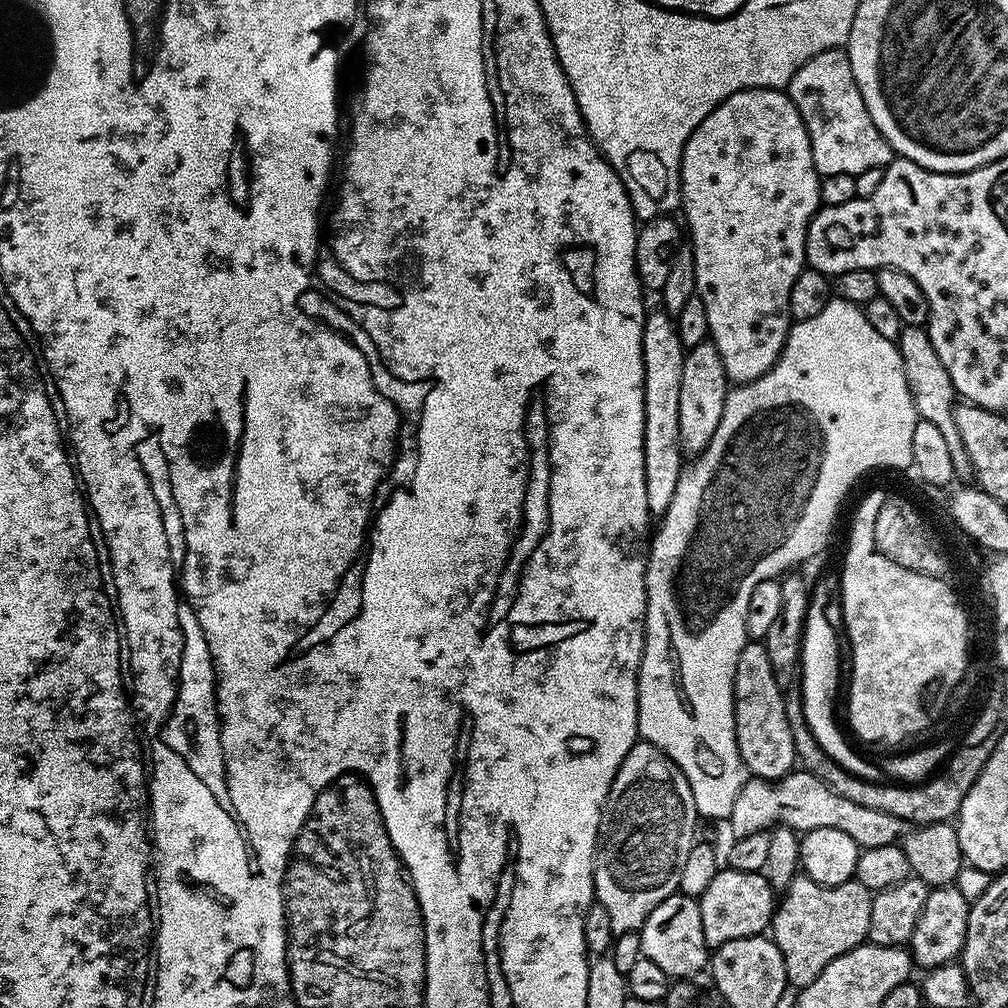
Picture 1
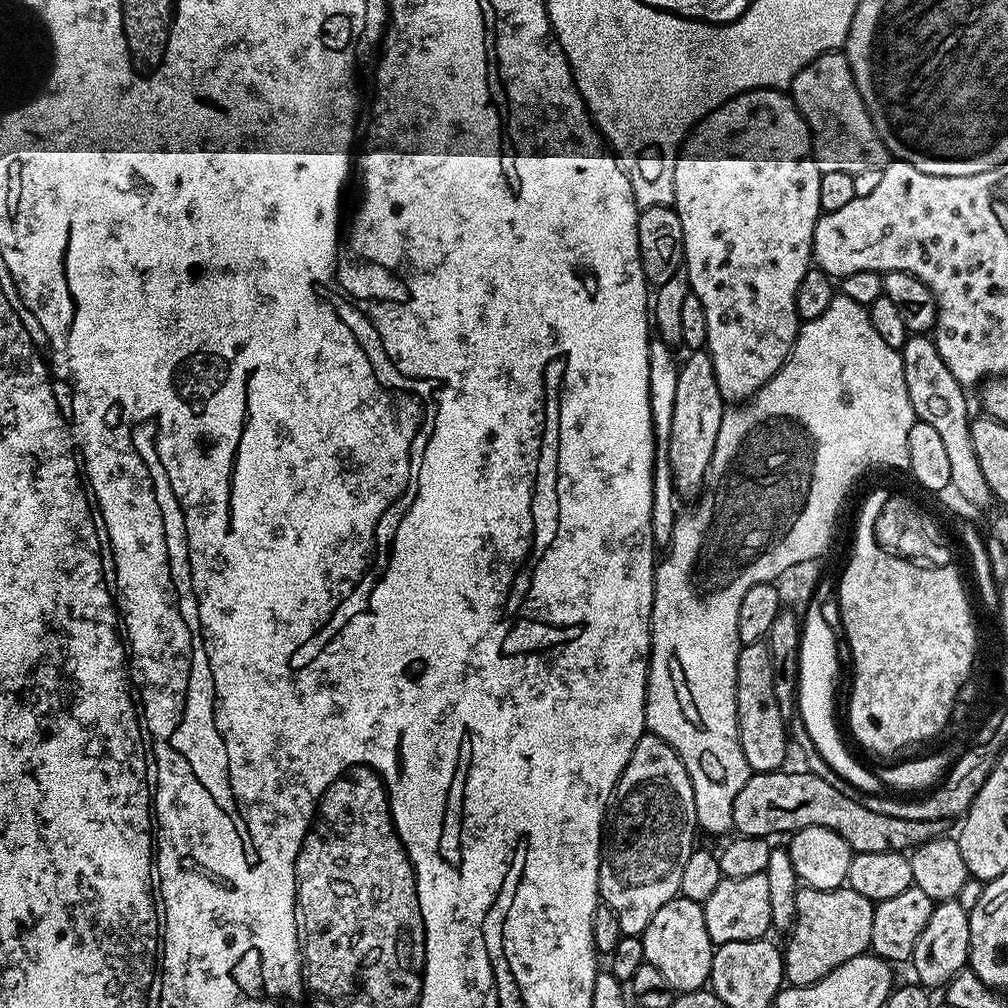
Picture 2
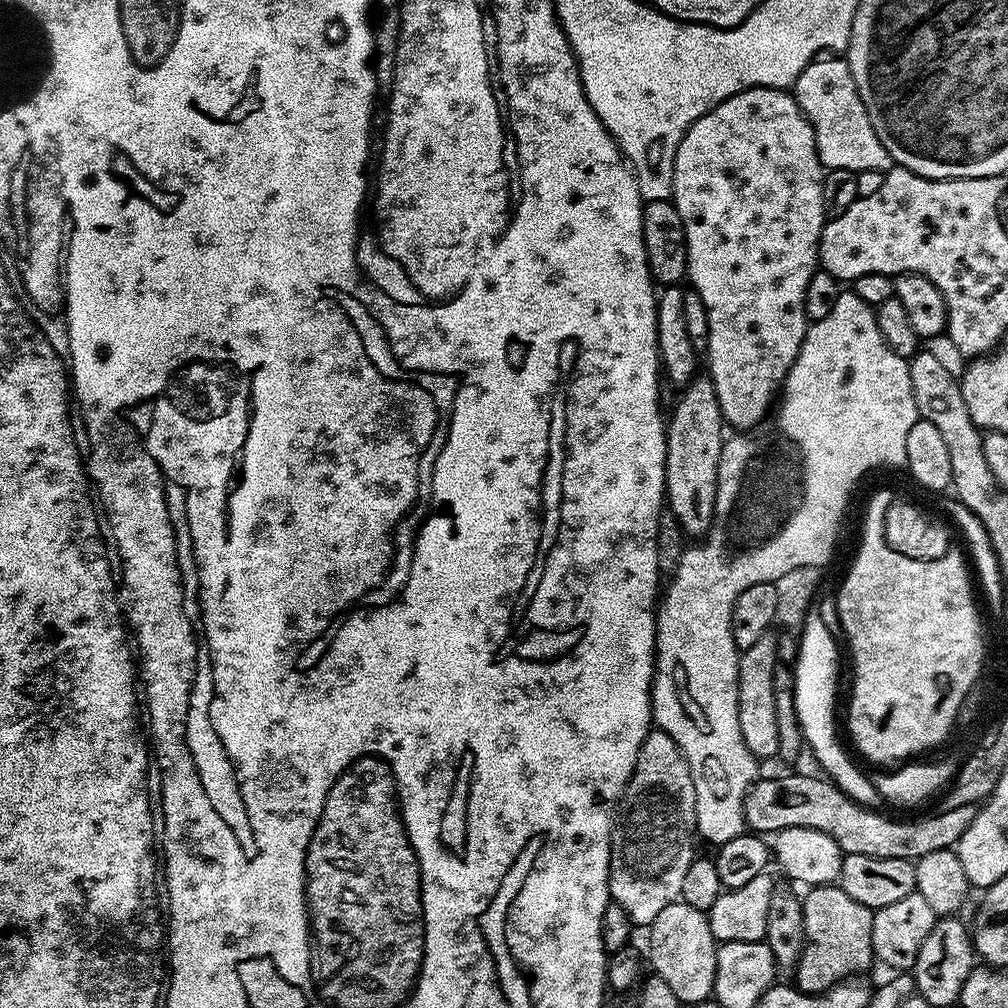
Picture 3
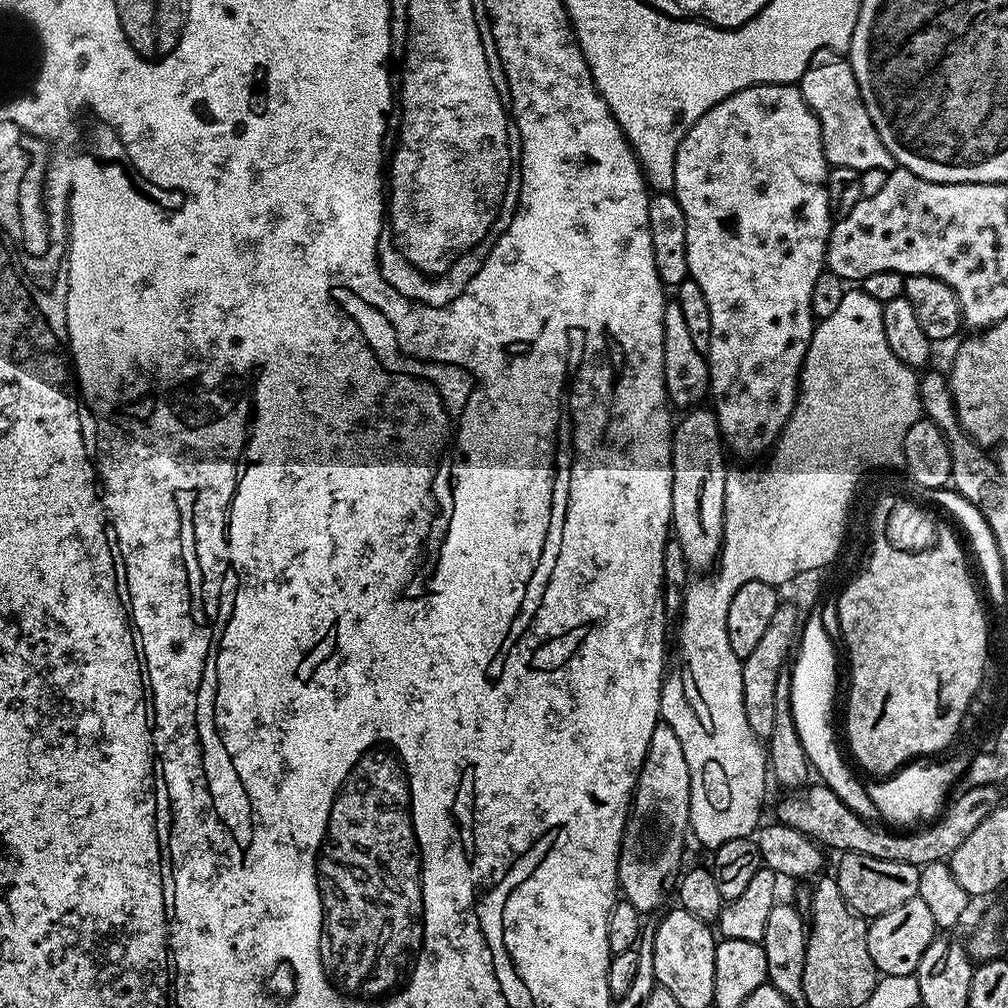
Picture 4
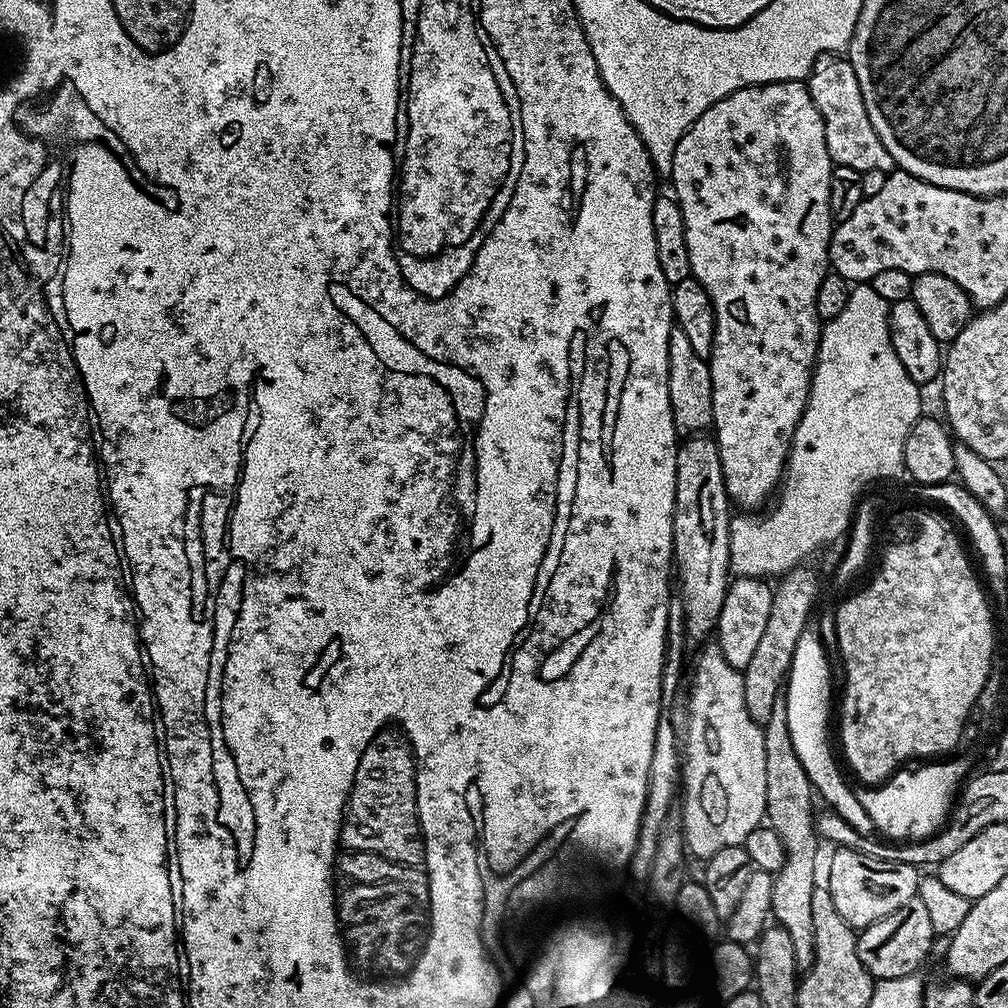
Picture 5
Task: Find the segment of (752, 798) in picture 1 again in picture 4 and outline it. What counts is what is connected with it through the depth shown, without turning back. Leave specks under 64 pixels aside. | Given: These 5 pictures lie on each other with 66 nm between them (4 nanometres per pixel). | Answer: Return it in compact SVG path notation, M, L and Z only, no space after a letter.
M819 782L809 783L799 790L784 794L776 804L775 819L806 834L825 849L833 848L836 854L853 852L866 854L870 858L883 858L885 862L906 862L923 866L939 860L947 861L954 854L954 850L958 850L958 846L962 846L962 842L966 842L966 838L970 838L970 834L978 830L980 823L1002 803L1001 789L994 784L965 787L963 791L964 793L956 801L953 799L935 820L915 830L893 830L888 826L875 828L875 823L854 814L854 810L850 810L850 806L846 806L846 802L842 802L842 798L834 794L834 790Z

